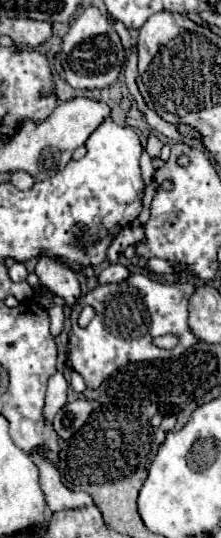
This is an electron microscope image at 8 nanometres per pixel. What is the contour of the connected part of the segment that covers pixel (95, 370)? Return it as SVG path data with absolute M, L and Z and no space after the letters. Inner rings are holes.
M131 274L123 284L105 284L87 292L71 314L73 328L69 336L71 366L83 376L87 388L99 388L111 372L127 362L171 358L173 354L179 356L195 344L195 336L191 336L191 330L187 328L187 300L193 290L193 284L159 284L143 274ZM83 306L95 308L95 318L85 328L77 324ZM163 334L175 334L179 338L173 350L159 350L151 344L151 338Z

